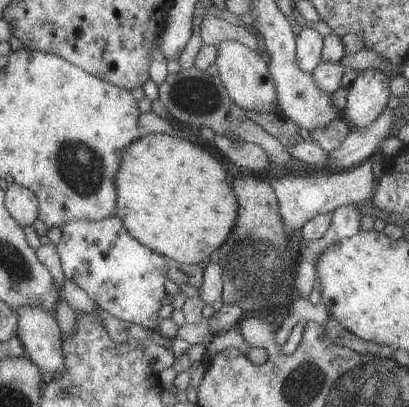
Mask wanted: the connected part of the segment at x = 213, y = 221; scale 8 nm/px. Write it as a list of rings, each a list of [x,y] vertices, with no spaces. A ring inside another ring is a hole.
[[[162,133],[142,136],[130,145],[122,155],[122,167],[117,173],[118,205],[115,215],[126,224],[134,239],[146,244],[160,255],[169,257],[177,264],[206,263],[213,253],[226,241],[230,233],[238,203],[234,199],[229,176],[218,159],[206,151],[198,141],[186,141],[181,135]]]

